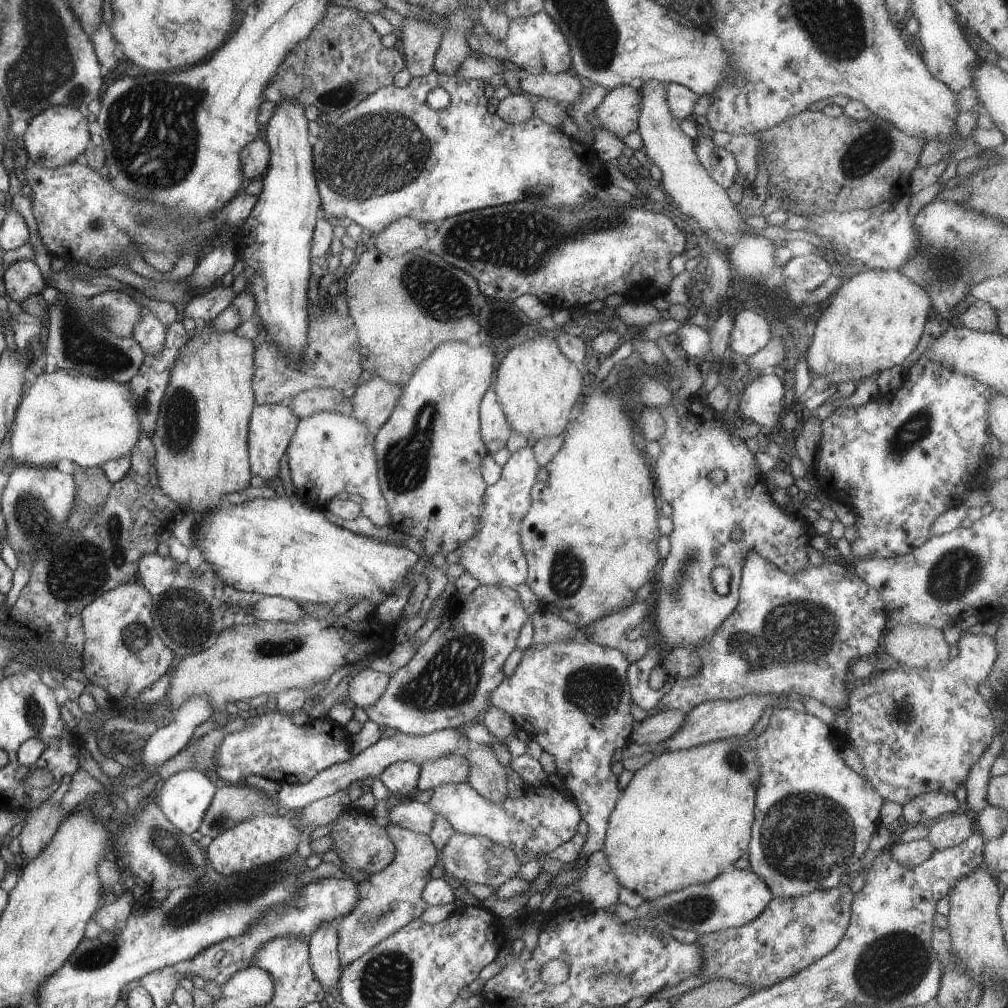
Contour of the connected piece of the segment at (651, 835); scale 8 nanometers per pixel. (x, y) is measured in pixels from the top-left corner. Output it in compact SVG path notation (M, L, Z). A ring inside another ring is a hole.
M736 735L717 741L712 741L697 747L681 751L668 751L654 756L650 763L637 770L630 779L628 786L621 792L616 806L610 813L607 833L601 848L608 857L610 866L620 881L620 884L638 893L644 900L651 901L664 893L676 892L684 887L707 883L714 880L720 873L727 873L733 864L747 853L751 841L751 826L755 819L754 808L757 797L757 784L759 783L759 760L755 759L755 752L746 735Z

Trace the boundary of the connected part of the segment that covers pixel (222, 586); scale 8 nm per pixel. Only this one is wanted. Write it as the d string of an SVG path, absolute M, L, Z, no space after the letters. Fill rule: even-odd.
M148 553L139 560L140 583L155 596L155 628L159 636L167 643L176 660L195 655L214 646L224 629L235 625L254 625L260 622L252 614L255 604L265 595L235 589L228 585L219 574L214 572L196 574L188 563L177 562L169 556ZM216 586L216 596L214 596ZM216 598L216 600L214 600ZM216 604L216 610L214 610Z

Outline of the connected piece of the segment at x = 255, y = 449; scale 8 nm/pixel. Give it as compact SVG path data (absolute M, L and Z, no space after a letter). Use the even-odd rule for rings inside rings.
M286 403L273 405L255 405L251 414L250 440L251 471L258 477L259 482L272 481L279 477L280 462L290 446L292 435L301 421Z

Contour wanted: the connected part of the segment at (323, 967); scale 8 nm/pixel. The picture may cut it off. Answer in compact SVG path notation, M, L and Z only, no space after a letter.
M342 916L336 917L328 924L321 924L309 940L310 966L326 994L329 994L332 988L338 989L342 976L337 931L337 922L340 922L341 918Z

